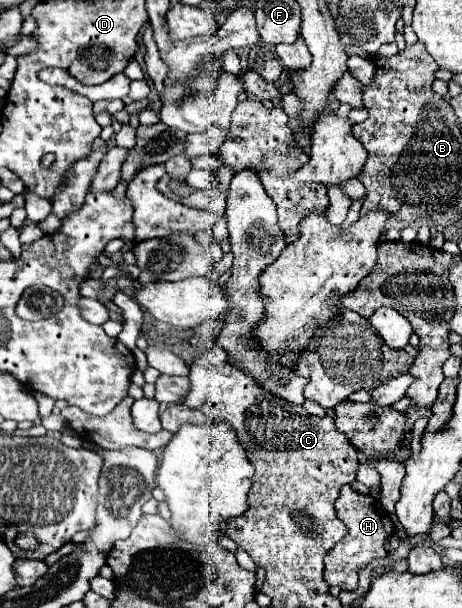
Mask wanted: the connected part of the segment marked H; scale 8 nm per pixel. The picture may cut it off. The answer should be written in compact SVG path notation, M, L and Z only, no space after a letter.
M350 484L342 486L338 500L334 502L334 510L336 510L336 516L346 524L348 532L342 538L342 542L338 542L334 546L334 550L330 550L330 554L326 554L324 578L326 578L328 586L338 586L342 590L356 590L358 572L364 570L370 560L386 556L386 542L394 534L394 526L392 526L388 512L378 502L378 498L374 498L370 494L364 496L364 494L356 492Z

